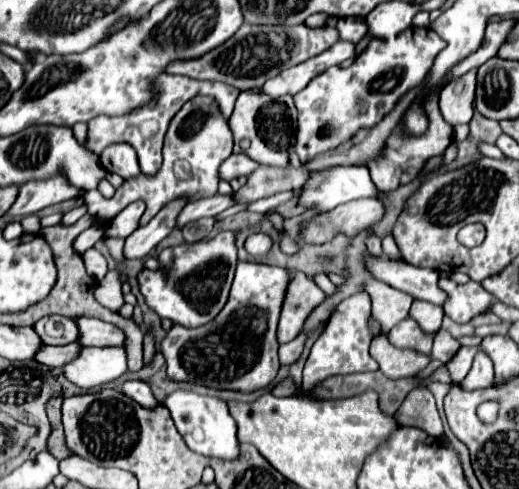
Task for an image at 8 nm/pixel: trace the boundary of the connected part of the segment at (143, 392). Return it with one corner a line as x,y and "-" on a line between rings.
132,380
132,382
126,382
124,386
122,386
122,392
126,394
126,396
130,396
132,400
136,400
140,406
144,406
144,408
156,408
156,406
160,406
160,402
154,398
154,394
152,394
152,390
150,390
150,386
146,384
146,382
140,382
140,380

